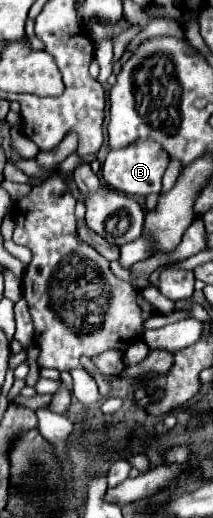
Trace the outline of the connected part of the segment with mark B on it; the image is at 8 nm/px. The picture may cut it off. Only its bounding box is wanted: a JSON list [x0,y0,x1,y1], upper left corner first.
[102,140,168,196]

